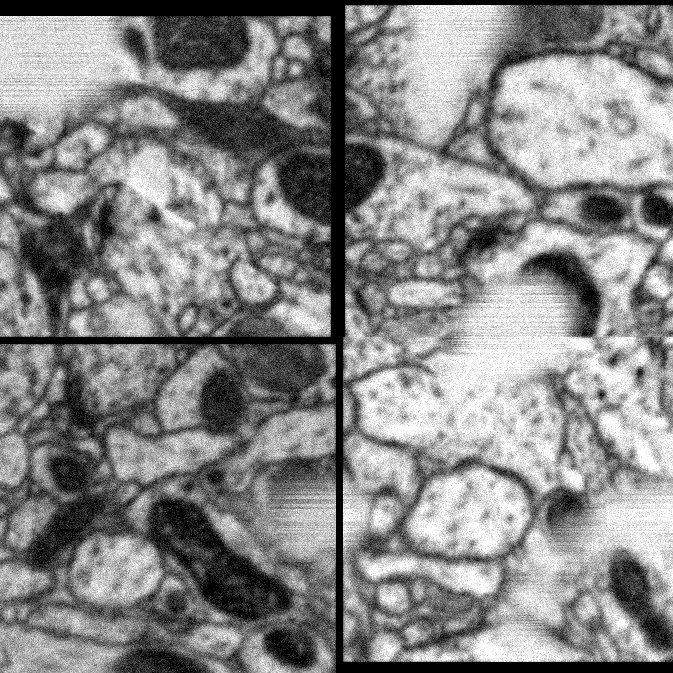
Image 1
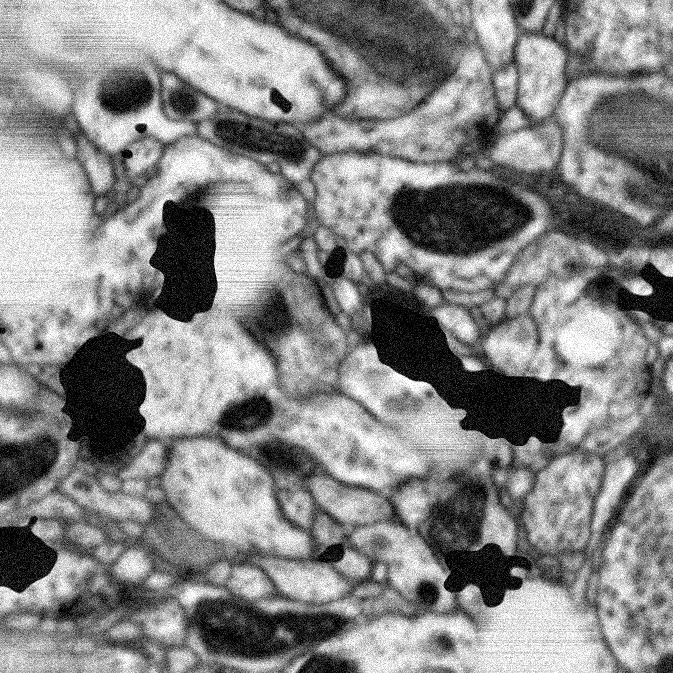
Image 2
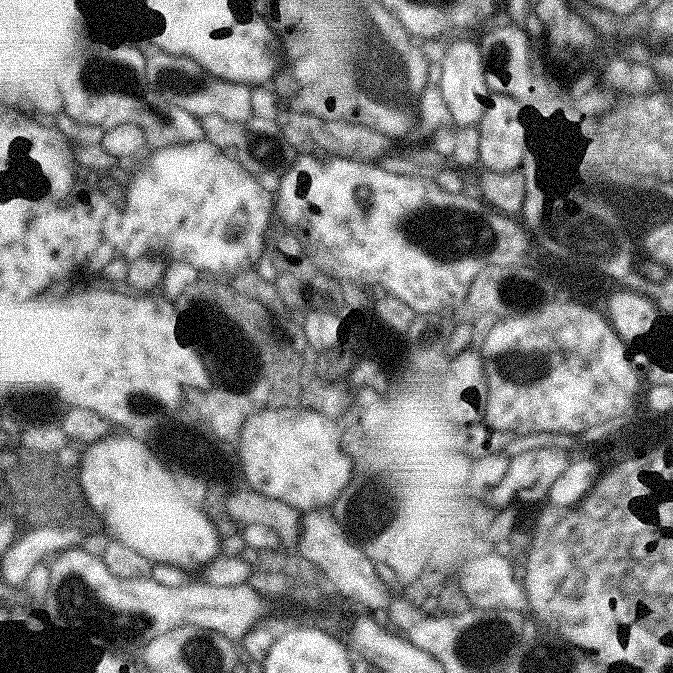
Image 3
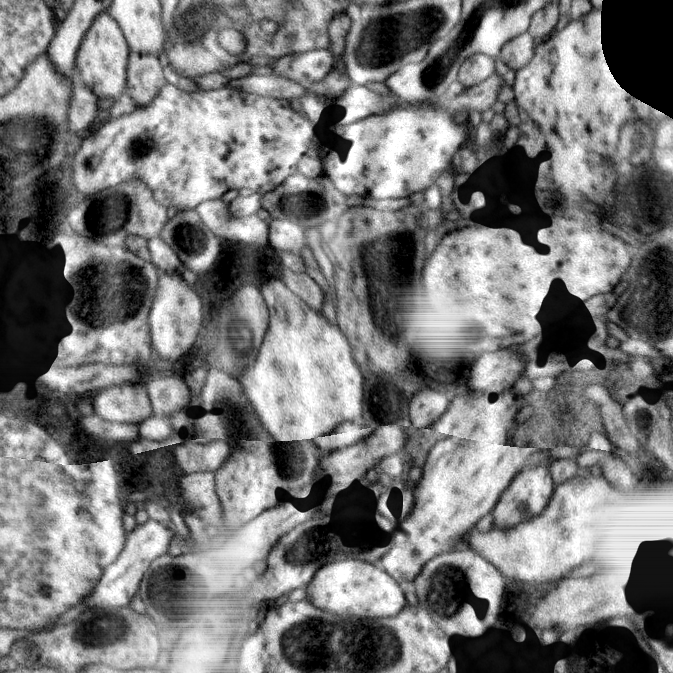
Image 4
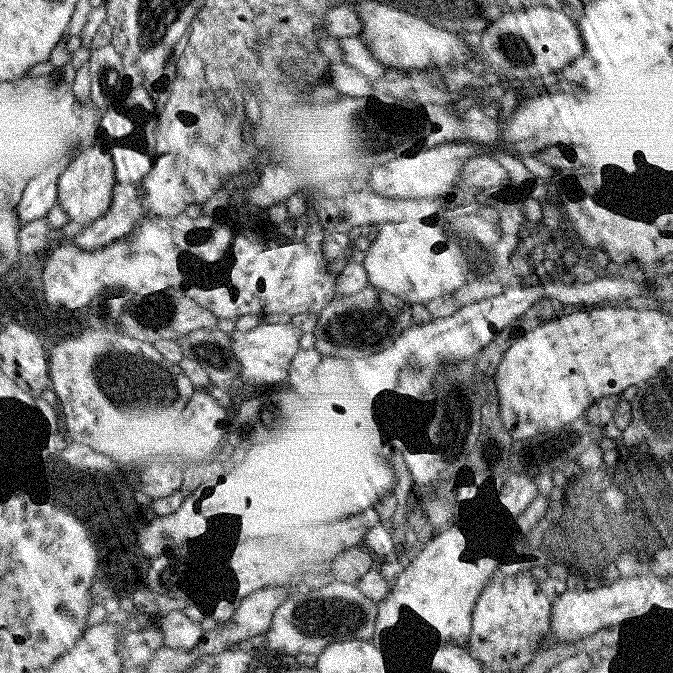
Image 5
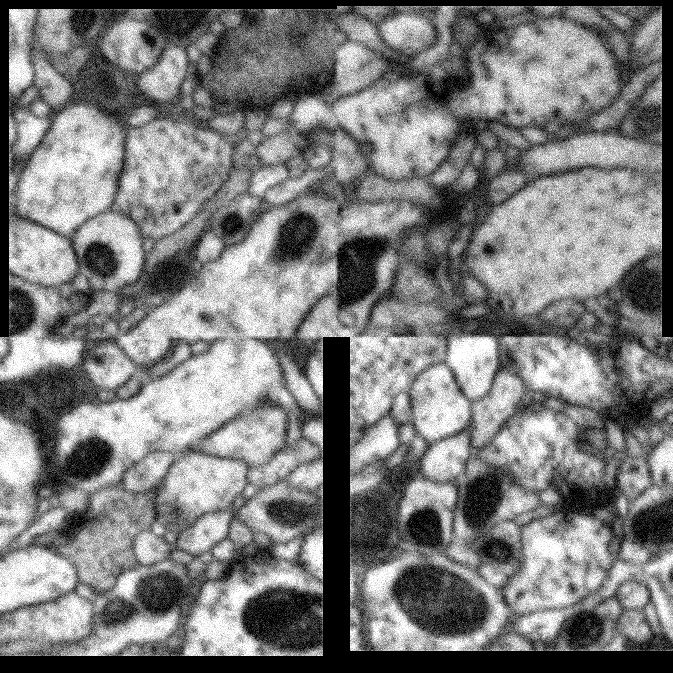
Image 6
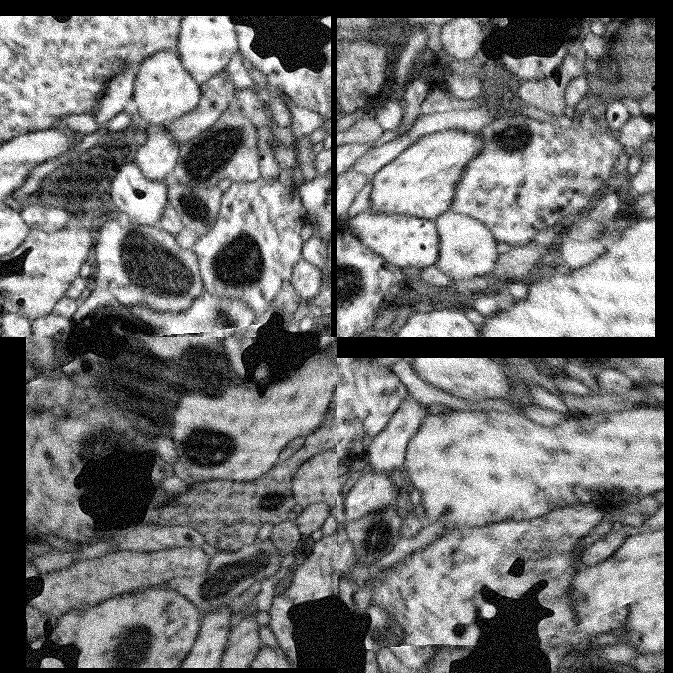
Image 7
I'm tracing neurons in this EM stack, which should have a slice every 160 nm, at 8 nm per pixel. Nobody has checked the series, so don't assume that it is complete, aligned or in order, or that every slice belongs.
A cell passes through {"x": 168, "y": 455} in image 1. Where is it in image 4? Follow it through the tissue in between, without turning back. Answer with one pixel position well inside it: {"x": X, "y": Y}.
{"x": 122, "y": 581}

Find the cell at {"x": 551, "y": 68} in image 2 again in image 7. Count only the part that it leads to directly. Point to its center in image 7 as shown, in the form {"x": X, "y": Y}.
{"x": 164, "y": 94}

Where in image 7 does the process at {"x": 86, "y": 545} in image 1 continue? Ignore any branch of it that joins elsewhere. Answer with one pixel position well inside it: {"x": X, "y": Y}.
{"x": 410, "y": 242}

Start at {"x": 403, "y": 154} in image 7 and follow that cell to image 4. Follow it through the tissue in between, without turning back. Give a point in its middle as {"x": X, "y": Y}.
{"x": 466, "y": 473}

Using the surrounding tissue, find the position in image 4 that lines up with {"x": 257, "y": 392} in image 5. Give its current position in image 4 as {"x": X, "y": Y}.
{"x": 218, "y": 274}

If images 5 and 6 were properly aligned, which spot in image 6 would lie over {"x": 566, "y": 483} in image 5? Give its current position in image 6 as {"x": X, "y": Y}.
{"x": 230, "y": 38}

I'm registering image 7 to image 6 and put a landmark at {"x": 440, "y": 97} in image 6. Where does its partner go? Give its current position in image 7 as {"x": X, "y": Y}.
{"x": 540, "y": 457}

